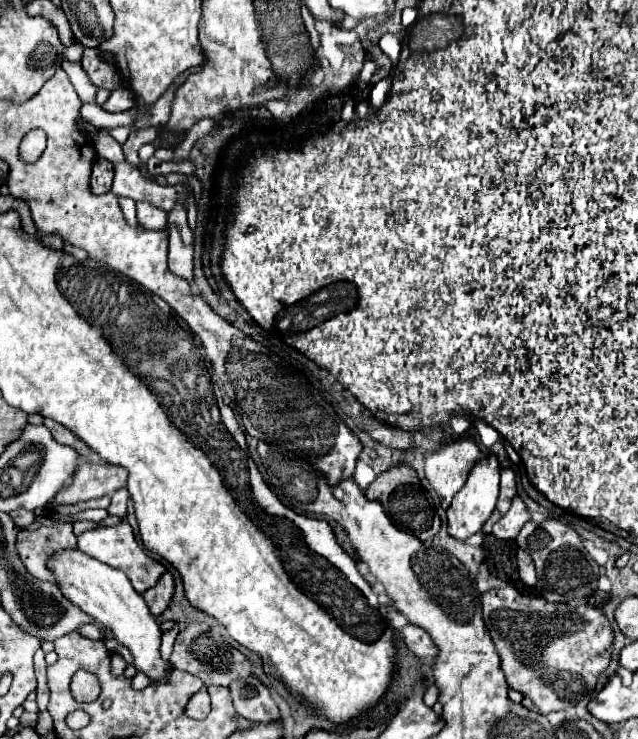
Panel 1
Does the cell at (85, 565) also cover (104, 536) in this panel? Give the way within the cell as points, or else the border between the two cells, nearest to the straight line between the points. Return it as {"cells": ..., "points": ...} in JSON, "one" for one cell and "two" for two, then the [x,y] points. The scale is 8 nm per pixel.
{"cells":"two","points":[[77,548],[103,561],[114,569],[120,569],[121,572],[125,573],[125,576],[128,576],[132,587],[142,594]]}

